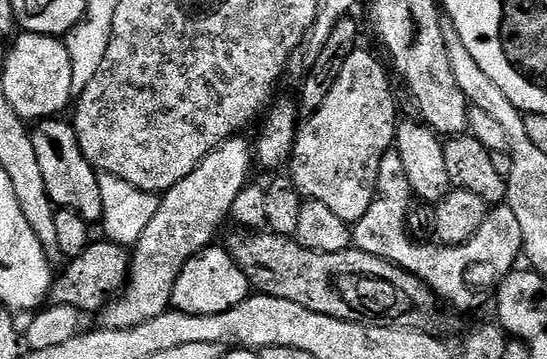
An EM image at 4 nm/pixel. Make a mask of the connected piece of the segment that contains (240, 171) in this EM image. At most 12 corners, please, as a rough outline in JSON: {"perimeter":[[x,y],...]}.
{"perimeter":[[219,144],[133,245],[102,327],[171,308],[181,270],[216,243],[248,187],[253,144]]}

